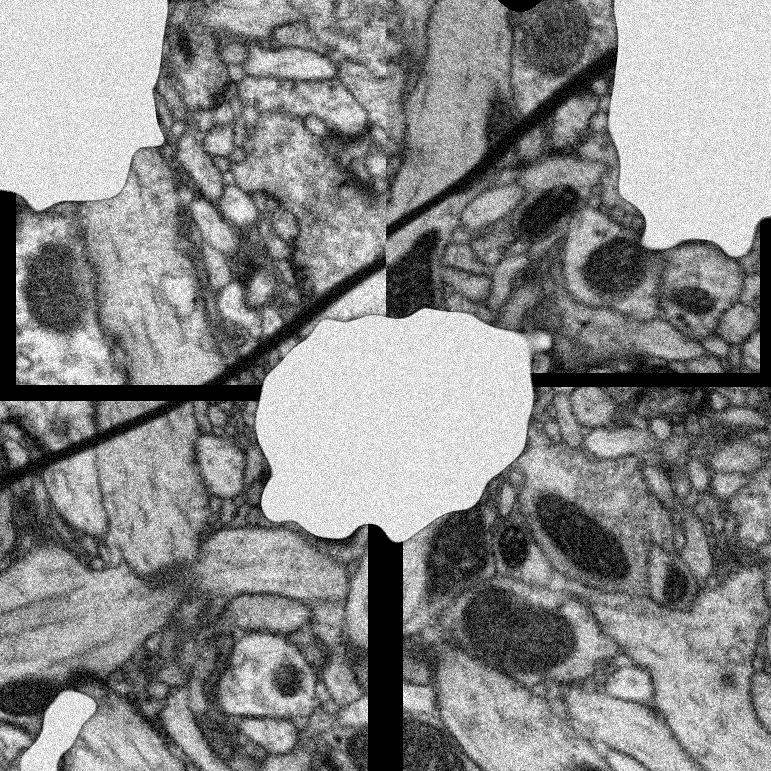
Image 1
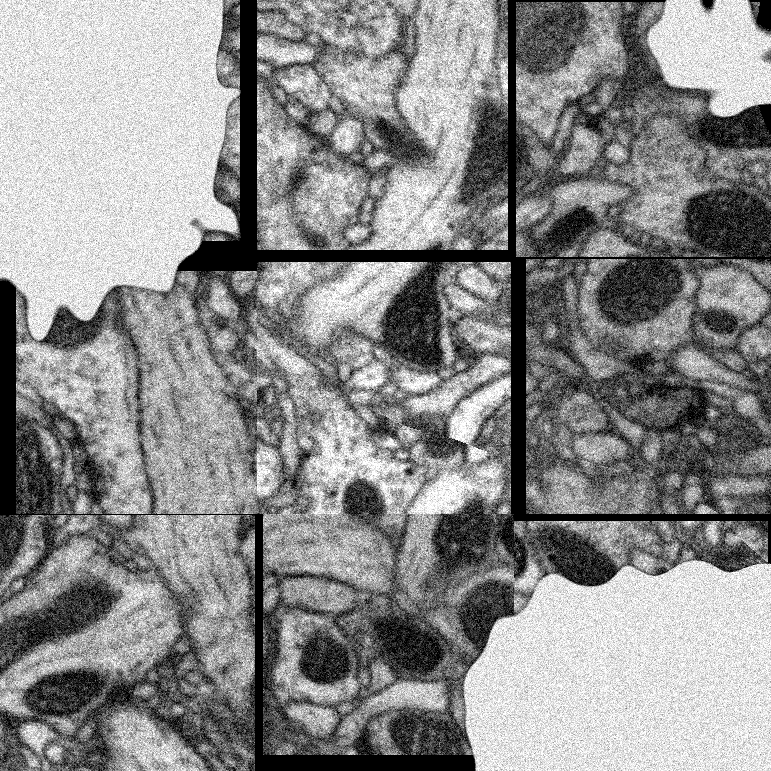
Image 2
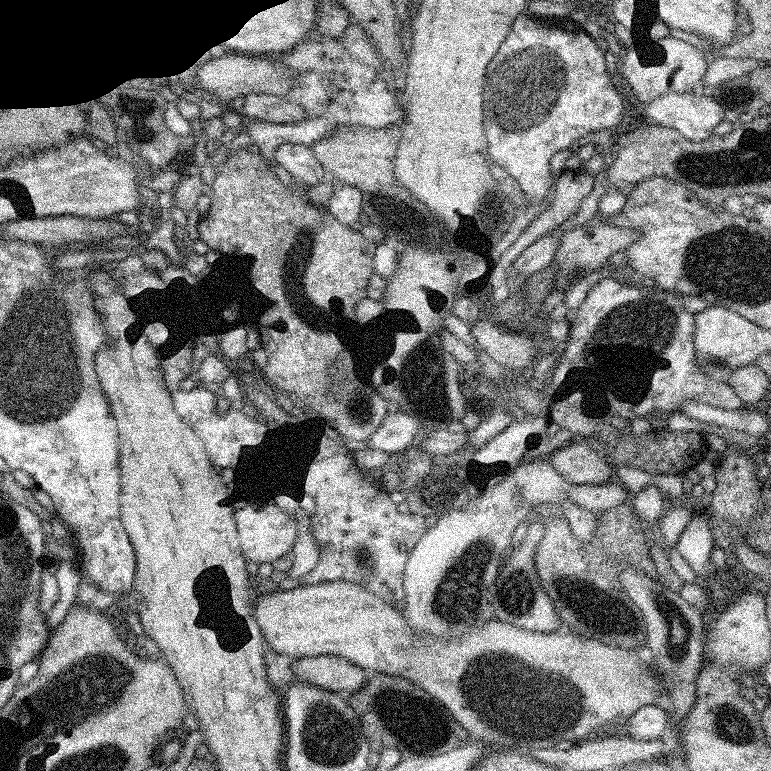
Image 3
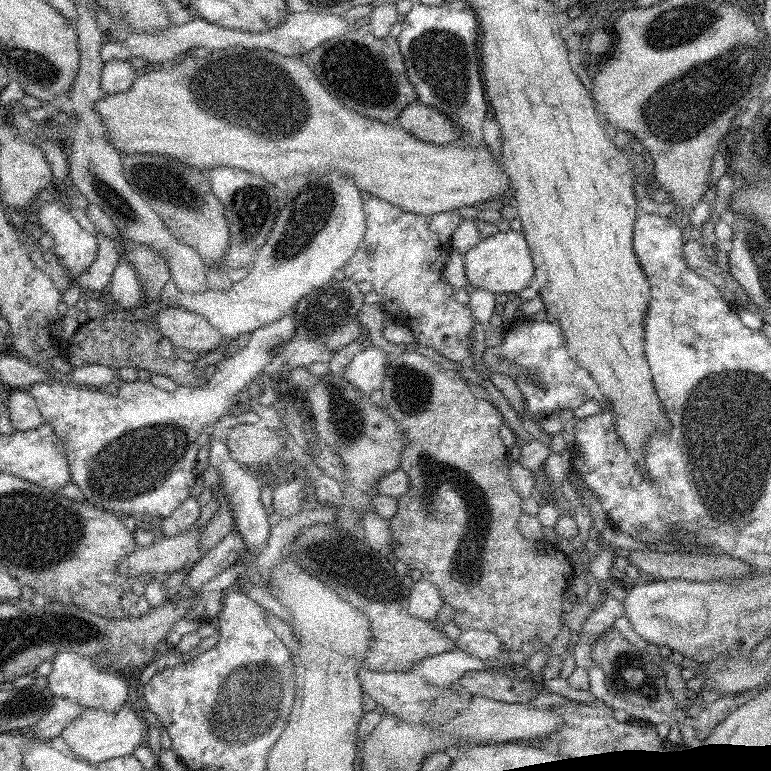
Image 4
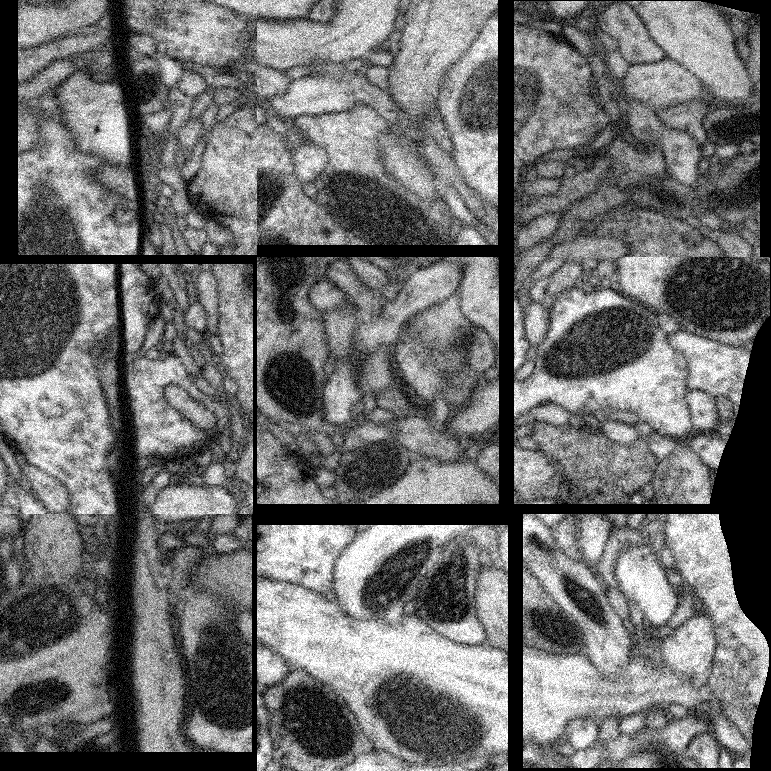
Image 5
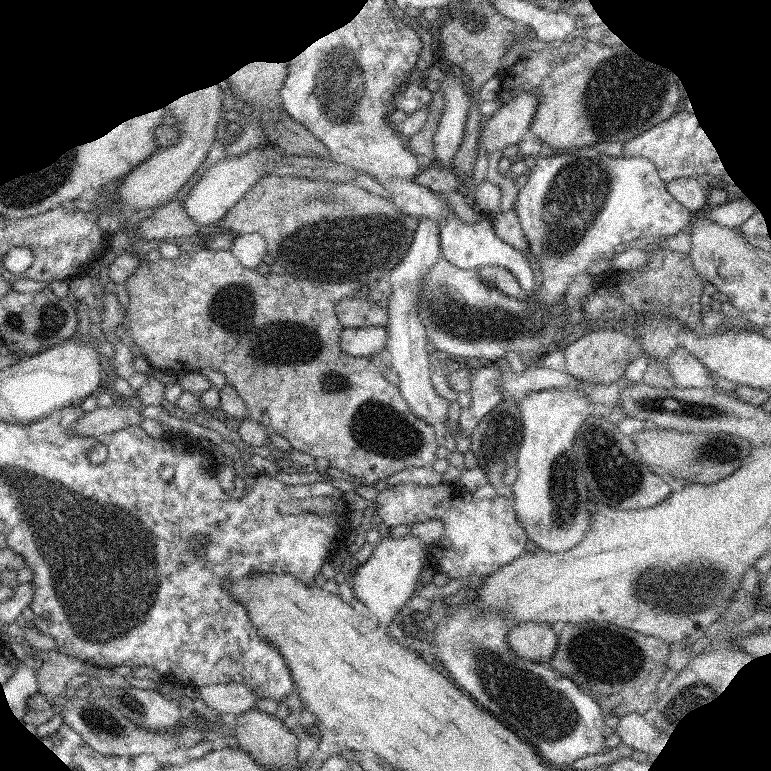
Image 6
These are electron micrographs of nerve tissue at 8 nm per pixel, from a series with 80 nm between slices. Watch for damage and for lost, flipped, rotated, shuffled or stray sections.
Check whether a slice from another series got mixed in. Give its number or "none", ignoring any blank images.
none

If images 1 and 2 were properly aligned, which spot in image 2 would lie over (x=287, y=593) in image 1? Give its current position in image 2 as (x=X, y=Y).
(x=325, y=574)

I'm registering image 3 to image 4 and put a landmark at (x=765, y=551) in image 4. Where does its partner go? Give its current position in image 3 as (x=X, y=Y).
(x=6, y=243)

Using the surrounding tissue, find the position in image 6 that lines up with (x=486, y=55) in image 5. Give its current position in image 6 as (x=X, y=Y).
(x=307, y=61)

